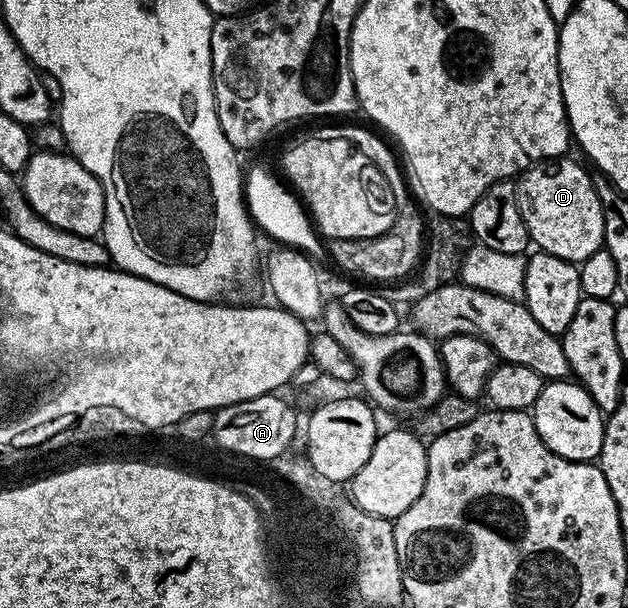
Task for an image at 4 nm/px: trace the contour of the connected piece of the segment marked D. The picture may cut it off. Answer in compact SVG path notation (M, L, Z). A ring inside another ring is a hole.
M563 156L533 163L517 179L516 200L520 204L520 216L524 216L531 243L541 253L581 264L603 249L606 241L604 208L595 179L590 179L591 171L587 170L573 162L570 156Z

